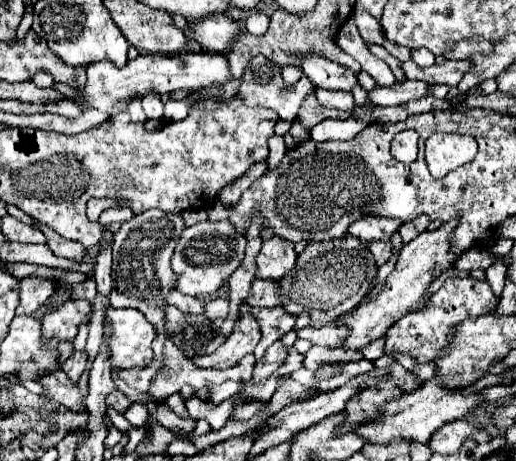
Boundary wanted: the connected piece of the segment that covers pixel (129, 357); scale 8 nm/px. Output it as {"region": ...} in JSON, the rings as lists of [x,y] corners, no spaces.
{"region":[[[108,309],[112,323],[112,365],[120,369],[144,369],[154,361],[152,341],[156,327],[138,309]]]}

